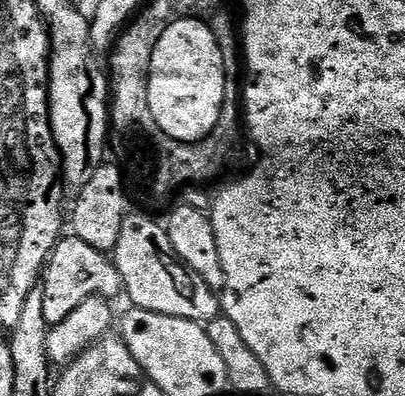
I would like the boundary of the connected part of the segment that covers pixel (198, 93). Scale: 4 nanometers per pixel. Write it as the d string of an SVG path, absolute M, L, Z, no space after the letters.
M204 18L196 19L180 19L175 21L167 29L167 33L163 33L163 37L159 37L159 45L155 45L155 57L151 57L151 73L149 74L149 100L151 101L151 113L157 122L157 130L164 138L174 139L180 143L199 143L204 141L210 133L217 128L217 122L221 118L221 110L227 102L225 95L225 55L221 52L221 43L217 40L218 32L212 26L208 27Z

